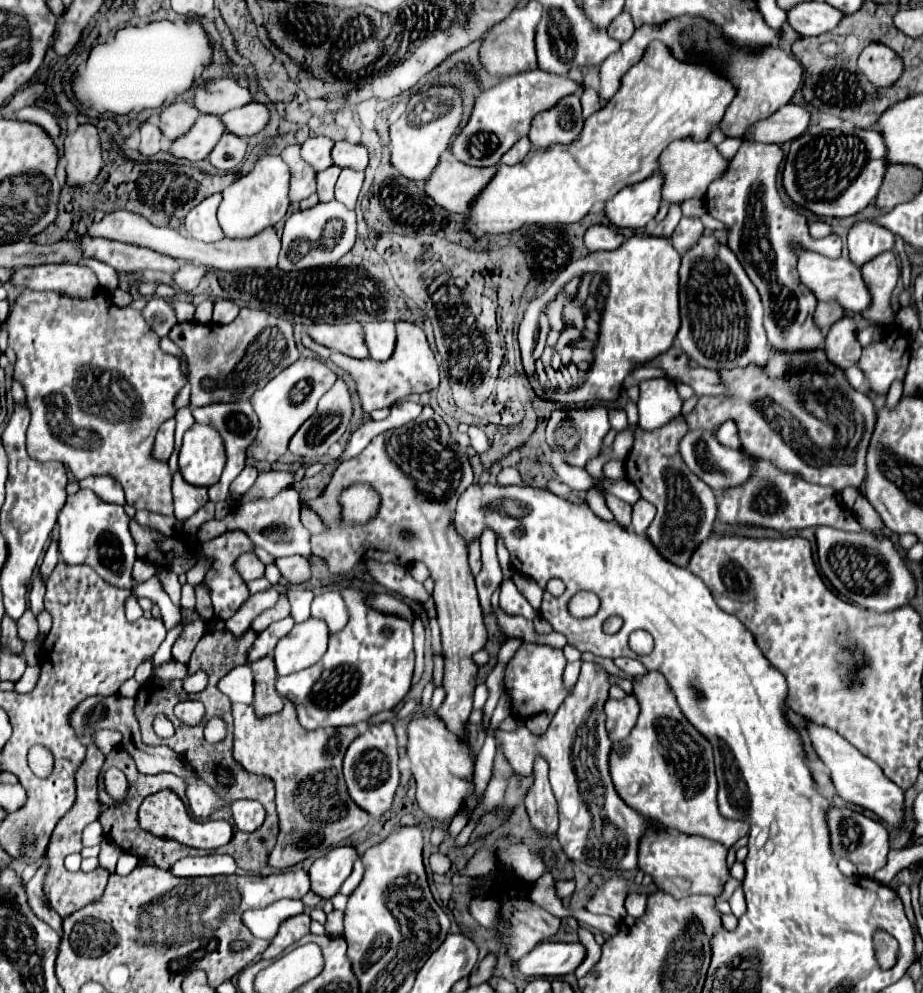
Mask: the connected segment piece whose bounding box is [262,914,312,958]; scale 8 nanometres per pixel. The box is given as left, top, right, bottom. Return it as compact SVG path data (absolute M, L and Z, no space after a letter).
M300 914L300 916L292 916L288 920L284 920L280 924L280 930L278 930L276 938L264 950L262 958L276 958L276 956L280 956L280 952L284 948L298 942L302 936L310 934L310 922L312 922L312 918L308 914Z

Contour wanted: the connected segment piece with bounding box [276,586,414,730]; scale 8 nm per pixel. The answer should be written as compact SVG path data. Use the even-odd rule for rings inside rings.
M346 586L340 588L340 594L348 606L350 618L340 632L330 636L328 652L314 666L280 676L276 682L278 694L296 704L298 720L308 730L322 726L350 726L366 722L376 712L392 710L404 700L414 672L410 622L402 616L368 608L366 600L370 594L364 590ZM386 626L392 628L390 638L382 634L382 628Z

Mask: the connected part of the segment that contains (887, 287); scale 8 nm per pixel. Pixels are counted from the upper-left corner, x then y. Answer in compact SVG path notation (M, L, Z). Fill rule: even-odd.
M886 250L886 252L878 254L876 258L868 260L862 266L862 274L872 290L872 306L868 310L864 310L864 316L870 322L890 326L894 322L894 314L890 310L890 294L900 276L898 260L896 260L894 252Z

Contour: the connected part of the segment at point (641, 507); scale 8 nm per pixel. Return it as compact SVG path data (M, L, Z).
M640 498L632 508L632 530L636 534L644 534L650 522L654 520L654 506L648 500Z

